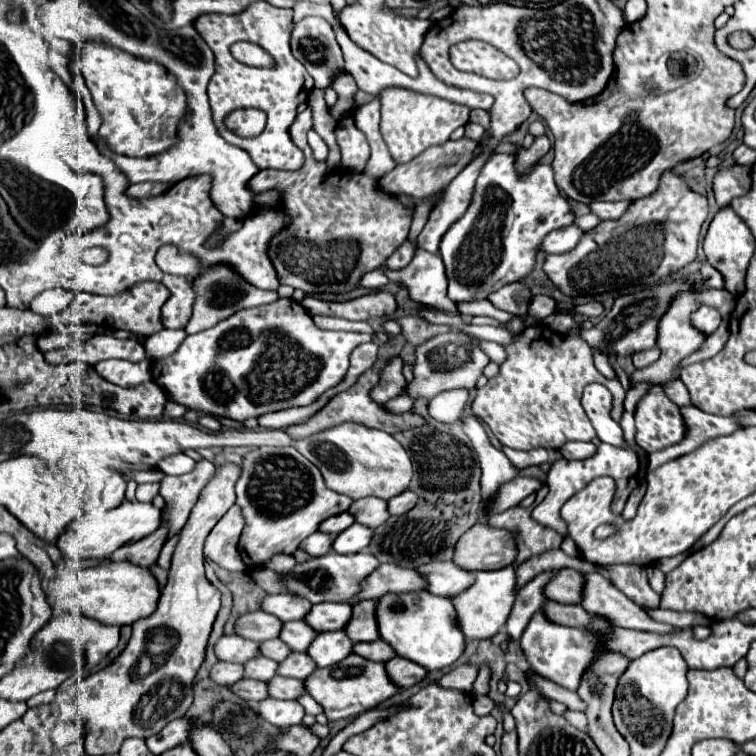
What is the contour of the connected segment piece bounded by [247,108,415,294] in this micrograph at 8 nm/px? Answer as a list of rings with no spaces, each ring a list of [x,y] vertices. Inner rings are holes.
[[[309,108],[299,112],[289,126],[289,136],[305,154],[305,166],[297,172],[269,172],[259,170],[249,182],[247,188],[253,192],[259,190],[277,190],[281,196],[281,212],[289,216],[289,226],[283,228],[269,242],[269,260],[277,272],[281,284],[299,288],[303,292],[349,292],[357,288],[361,276],[379,268],[405,240],[409,234],[409,226],[413,220],[415,206],[405,206],[397,194],[387,194],[381,190],[377,178],[367,174],[357,174],[347,168],[335,168],[327,172],[325,162],[317,162],[307,144],[307,132],[311,130],[311,114]]]

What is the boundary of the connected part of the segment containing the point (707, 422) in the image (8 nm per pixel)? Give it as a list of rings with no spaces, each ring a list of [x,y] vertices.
[[[681,408],[681,412],[683,412],[685,424],[687,424],[685,438],[677,446],[671,446],[669,450],[649,454],[649,468],[647,468],[649,472],[659,468],[665,462],[671,462],[675,458],[681,458],[681,456],[697,450],[701,444],[705,444],[711,438],[727,436],[741,428],[741,424],[735,416],[729,416],[729,418],[711,416],[699,408]]]

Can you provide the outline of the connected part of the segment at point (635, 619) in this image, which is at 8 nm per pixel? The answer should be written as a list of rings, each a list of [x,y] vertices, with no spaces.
[[[585,574],[585,598],[581,606],[585,606],[587,612],[592,615],[603,616],[613,624],[621,628],[633,628],[633,630],[645,630],[645,632],[659,632],[669,634],[675,628],[665,626],[661,622],[655,622],[649,618],[649,614],[637,606],[633,600],[629,600],[613,582],[601,574]]]

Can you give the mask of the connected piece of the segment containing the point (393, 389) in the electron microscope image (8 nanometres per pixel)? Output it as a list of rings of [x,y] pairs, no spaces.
[[[395,356],[393,362],[389,362],[389,366],[385,368],[385,374],[381,374],[379,386],[373,390],[373,400],[385,404],[401,396],[405,388],[407,388],[407,380],[403,376],[403,362],[399,356]]]

